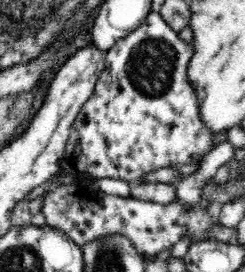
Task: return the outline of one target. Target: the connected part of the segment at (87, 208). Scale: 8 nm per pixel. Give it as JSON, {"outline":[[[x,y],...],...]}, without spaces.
{"outline":[[[59,186],[48,193],[41,210],[47,217],[47,225],[61,229],[81,247],[87,240],[97,239],[103,235],[111,235],[124,230],[134,241],[139,252],[144,256],[159,255],[170,246],[177,245],[185,233],[194,233],[194,237],[201,232],[209,233],[213,224],[204,205],[197,209],[186,211],[184,205],[175,201],[171,205],[159,205],[150,201],[135,198],[122,198],[109,195],[101,190],[89,188],[71,189]]]}

